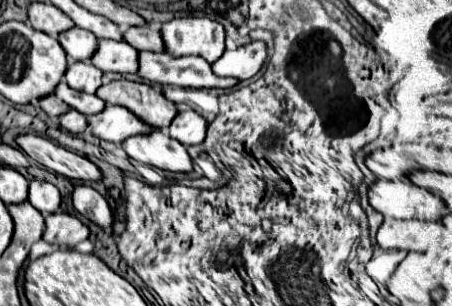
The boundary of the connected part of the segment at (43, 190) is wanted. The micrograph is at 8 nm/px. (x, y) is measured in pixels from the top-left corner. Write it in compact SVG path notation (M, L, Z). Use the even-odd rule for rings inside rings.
M32 180L30 182L30 194L28 202L42 214L48 216L58 210L60 206L60 192L54 184L44 182L44 180Z

